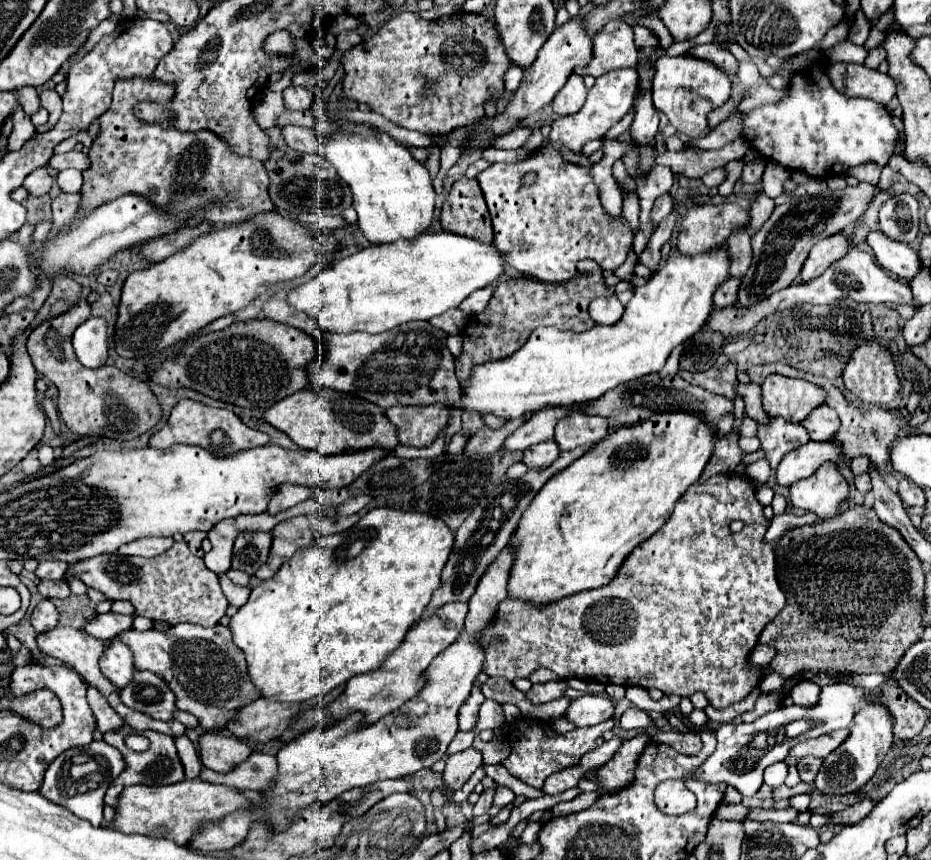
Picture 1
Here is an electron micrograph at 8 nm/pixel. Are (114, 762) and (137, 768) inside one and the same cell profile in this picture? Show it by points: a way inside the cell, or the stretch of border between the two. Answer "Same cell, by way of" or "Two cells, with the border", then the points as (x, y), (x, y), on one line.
Two cells, with the border (103, 741), (117, 748), (125, 755), (125, 763), (127, 764), (125, 770), (106, 790), (106, 795), (103, 799), (105, 805)

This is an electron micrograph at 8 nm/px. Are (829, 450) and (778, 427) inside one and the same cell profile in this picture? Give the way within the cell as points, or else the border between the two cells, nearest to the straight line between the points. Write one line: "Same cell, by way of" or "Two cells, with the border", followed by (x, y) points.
Two cells, with the border (775, 470), (788, 452), (807, 444), (811, 439)

